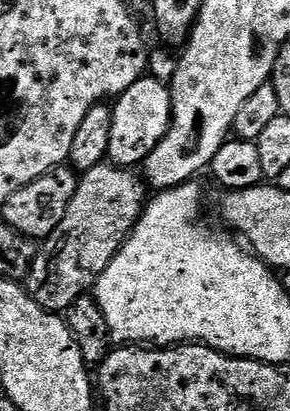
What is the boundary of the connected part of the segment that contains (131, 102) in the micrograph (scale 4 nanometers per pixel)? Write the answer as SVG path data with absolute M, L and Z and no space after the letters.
M146 74L135 82L135 86L116 97L112 109L108 159L122 168L132 169L134 166L144 165L151 150L155 150L155 146L159 146L159 142L167 134L173 117L173 99L169 93L169 84L156 80L152 74Z

